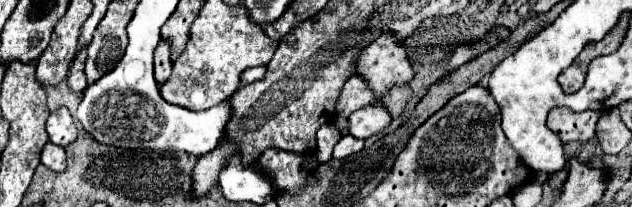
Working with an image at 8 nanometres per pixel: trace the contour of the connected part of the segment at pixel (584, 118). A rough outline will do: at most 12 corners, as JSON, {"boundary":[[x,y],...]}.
{"boundary":[[556,107],[548,127],[564,143],[596,135],[602,111]]}

